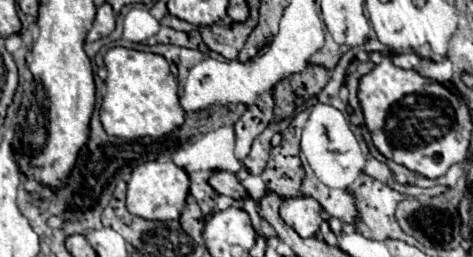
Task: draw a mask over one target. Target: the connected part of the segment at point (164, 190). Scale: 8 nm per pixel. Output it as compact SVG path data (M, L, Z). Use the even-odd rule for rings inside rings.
M172 160L146 162L134 168L132 172L132 178L128 182L128 192L126 192L126 208L128 212L144 220L178 220L186 204L188 188L190 188L188 174L182 168L178 168Z

